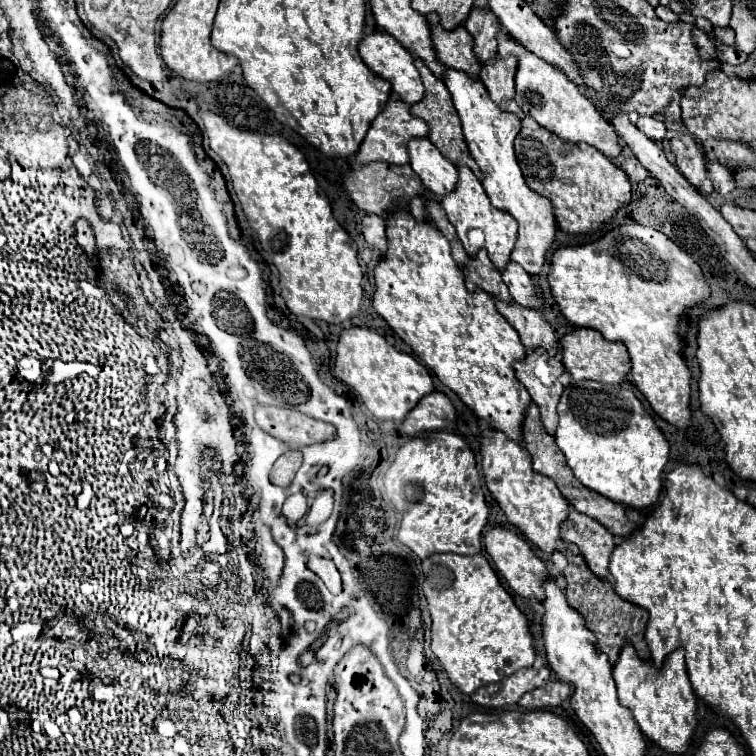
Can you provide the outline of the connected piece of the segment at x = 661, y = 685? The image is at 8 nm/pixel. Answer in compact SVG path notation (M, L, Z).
M624 645L612 669L612 677L618 687L620 703L632 709L640 731L670 753L684 753L696 727L696 695L684 665L684 649L674 649L664 659L662 667L654 667L652 661L640 659L634 647Z

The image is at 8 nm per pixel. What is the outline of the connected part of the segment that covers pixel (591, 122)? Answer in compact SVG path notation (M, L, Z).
M500 27L498 31L498 49L500 57L514 55L518 57L518 69L516 69L516 101L522 107L524 115L534 117L544 129L552 131L558 135L562 141L570 143L588 143L594 145L598 151L602 151L608 159L620 155L620 145L618 145L618 133L614 127L600 115L600 111L590 103L588 97L584 97L578 91L578 85L566 77L558 67L542 61L534 53L530 53L524 45L516 43L508 31Z

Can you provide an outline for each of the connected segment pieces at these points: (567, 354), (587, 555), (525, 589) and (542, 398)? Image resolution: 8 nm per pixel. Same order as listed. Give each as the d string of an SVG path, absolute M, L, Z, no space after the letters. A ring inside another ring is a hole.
M588 327L574 329L566 337L562 337L560 343L562 343L562 365L572 375L574 381L592 379L592 381L614 385L614 383L622 383L630 371L630 357L624 343L610 343L594 329Z
M570 507L568 519L560 525L560 533L564 543L578 545L592 573L602 579L608 577L608 557L618 543L618 537L614 537L600 521L578 513L574 507Z
M492 527L490 531L484 533L484 549L494 561L496 569L502 573L502 577L508 581L510 589L522 597L536 597L542 601L542 581L546 579L548 571L546 565L534 555L530 545L514 531L506 527Z
M546 349L528 351L524 361L514 363L514 369L516 377L528 389L532 401L540 407L542 423L546 431L552 435L558 423L556 405L562 395L562 383L558 383L558 379L552 379L552 367L548 365Z

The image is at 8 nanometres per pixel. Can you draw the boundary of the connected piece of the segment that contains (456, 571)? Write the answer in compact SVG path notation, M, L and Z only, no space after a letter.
M454 553L432 555L422 561L422 573L424 573L422 589L428 599L428 609L432 615L432 651L438 657L444 671L448 673L450 681L460 691L470 695L482 685L498 683L504 677L516 673L518 669L534 665L536 653L526 617L514 605L510 593L500 585L496 571L492 569L490 561L484 555L474 555L474 557L454 555Z

